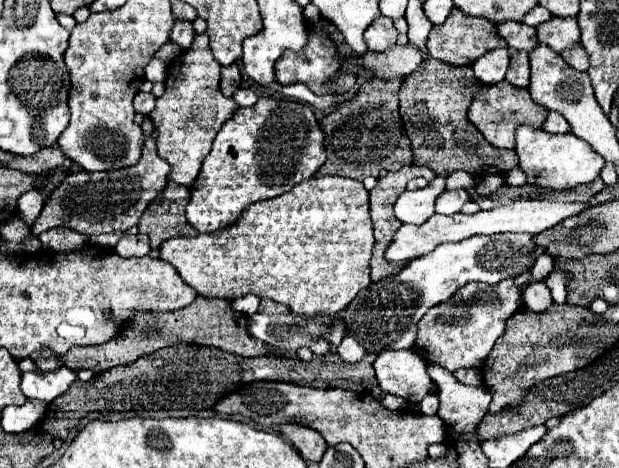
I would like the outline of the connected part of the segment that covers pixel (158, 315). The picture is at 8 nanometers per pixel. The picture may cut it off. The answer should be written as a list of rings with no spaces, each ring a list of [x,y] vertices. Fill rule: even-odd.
[[[197,296],[189,306],[179,308],[179,310],[137,312],[137,314],[133,314],[131,318],[127,318],[123,322],[125,326],[119,328],[121,332],[105,344],[83,346],[83,348],[77,346],[77,348],[71,348],[67,354],[55,354],[49,348],[43,348],[41,352],[33,352],[31,358],[33,358],[33,362],[37,364],[39,370],[49,372],[49,370],[57,370],[59,366],[65,366],[67,358],[69,358],[69,368],[71,370],[83,370],[83,368],[109,370],[109,368],[119,366],[119,364],[131,364],[133,360],[137,360],[141,356],[149,356],[149,354],[157,352],[159,348],[181,344],[181,342],[195,342],[195,344],[203,344],[203,346],[215,346],[215,348],[221,348],[225,352],[233,352],[233,354],[239,354],[239,356],[245,356],[245,358],[267,354],[265,344],[247,334],[245,322],[247,322],[245,314],[235,312],[229,306],[227,300]]]

